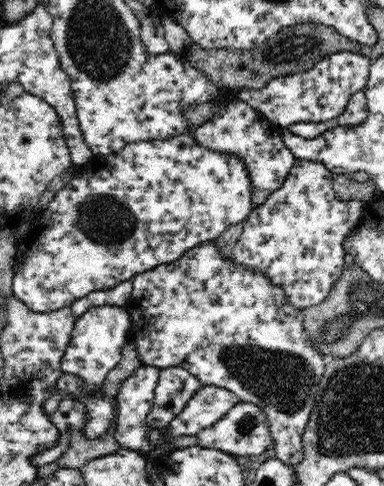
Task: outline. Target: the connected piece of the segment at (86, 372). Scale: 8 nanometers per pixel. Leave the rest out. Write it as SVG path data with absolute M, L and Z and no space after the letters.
M97 306L84 312L75 320L70 344L62 358L62 372L81 378L86 395L96 395L102 391L107 374L116 368L122 358L122 347L128 342L132 325L130 313L124 307Z

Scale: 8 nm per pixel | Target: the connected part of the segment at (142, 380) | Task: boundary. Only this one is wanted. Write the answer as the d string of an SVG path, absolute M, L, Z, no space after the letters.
M142 365L121 382L121 388L117 395L116 406L119 412L115 416L117 426L114 430L114 437L116 437L120 447L134 449L134 451L142 453L145 458L149 458L151 450L149 438L147 437L147 430L150 429L147 424L147 414L154 405L155 389L160 370L156 366Z

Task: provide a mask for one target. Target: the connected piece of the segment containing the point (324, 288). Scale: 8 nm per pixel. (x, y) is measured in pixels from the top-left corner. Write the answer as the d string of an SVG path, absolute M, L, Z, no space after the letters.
M296 159L283 185L268 196L243 222L243 230L231 254L232 260L244 268L263 274L273 286L279 286L286 300L294 308L304 310L326 300L334 284L340 280L345 268L344 243L346 234L357 227L359 218L365 213L366 202L359 200L342 201L337 198L333 187L333 175L322 161Z

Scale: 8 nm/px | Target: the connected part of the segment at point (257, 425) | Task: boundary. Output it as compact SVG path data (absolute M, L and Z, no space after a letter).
M246 402L234 405L218 422L202 428L195 437L198 446L227 452L238 457L238 460L242 457L260 460L270 454L273 444L266 415L259 406Z

